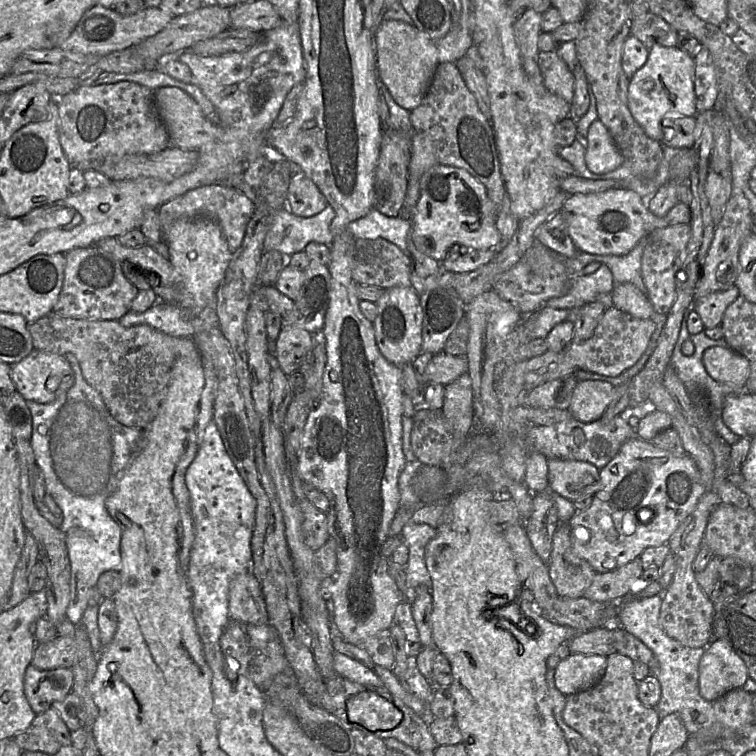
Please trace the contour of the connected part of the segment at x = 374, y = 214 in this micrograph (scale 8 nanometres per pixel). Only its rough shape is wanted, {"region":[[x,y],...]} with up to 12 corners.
{"region":[[372,208],[351,222],[354,239],[384,238],[407,256],[408,217]]}

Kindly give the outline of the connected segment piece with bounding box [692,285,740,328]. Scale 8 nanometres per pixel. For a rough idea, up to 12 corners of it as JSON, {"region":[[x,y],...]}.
{"region":[[734,285],[695,299],[705,328],[721,325],[739,295]]}

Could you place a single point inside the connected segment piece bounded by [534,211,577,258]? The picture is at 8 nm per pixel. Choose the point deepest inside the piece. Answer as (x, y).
(553, 233)

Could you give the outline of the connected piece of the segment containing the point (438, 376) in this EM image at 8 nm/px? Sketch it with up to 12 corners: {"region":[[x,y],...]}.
{"region":[[443,350],[427,365],[425,379],[445,386],[468,373],[466,355]]}

